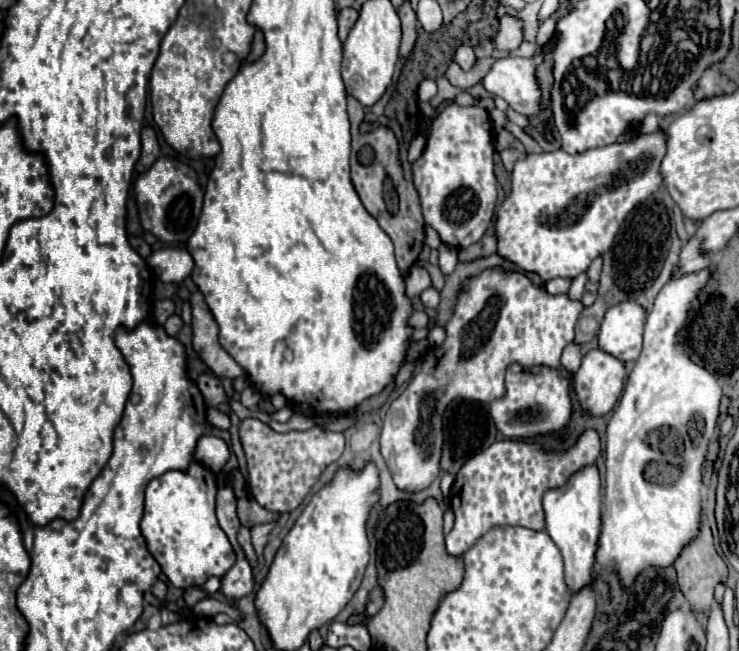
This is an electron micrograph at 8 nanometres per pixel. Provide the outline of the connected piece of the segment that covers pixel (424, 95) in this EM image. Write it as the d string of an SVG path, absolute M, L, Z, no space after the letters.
M425 79L419 85L419 99L421 101L431 101L431 97L437 93L437 83L433 79Z

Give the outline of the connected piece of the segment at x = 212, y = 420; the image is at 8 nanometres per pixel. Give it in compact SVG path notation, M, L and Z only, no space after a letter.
M207 409L207 423L209 423L211 427L217 427L217 429L229 429L229 427L231 427L229 415L219 413L217 409Z

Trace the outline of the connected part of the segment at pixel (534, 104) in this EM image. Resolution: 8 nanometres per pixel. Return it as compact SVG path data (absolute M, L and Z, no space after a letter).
M537 53L529 59L523 57L503 57L483 79L489 93L505 99L511 109L525 117L541 113L543 91L537 81L537 69L545 63L545 55Z

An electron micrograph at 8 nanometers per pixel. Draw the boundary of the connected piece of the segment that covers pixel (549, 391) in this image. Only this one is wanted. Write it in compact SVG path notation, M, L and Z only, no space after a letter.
M515 363L507 369L505 387L507 387L507 395L491 403L489 415L493 417L497 429L507 439L535 437L543 433L563 431L567 427L571 417L569 381L559 377L559 369L551 369L551 367L525 369Z

